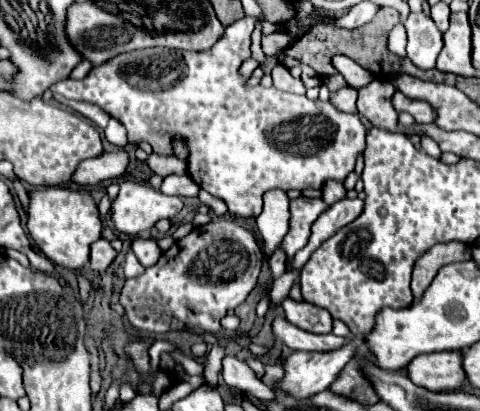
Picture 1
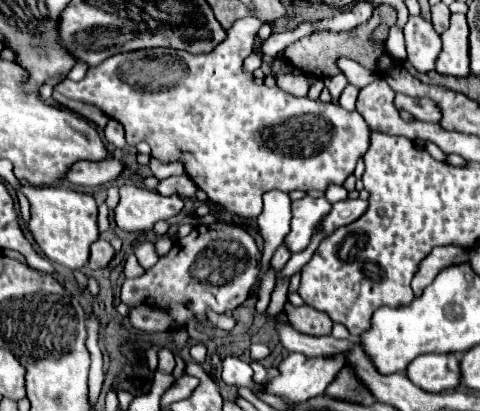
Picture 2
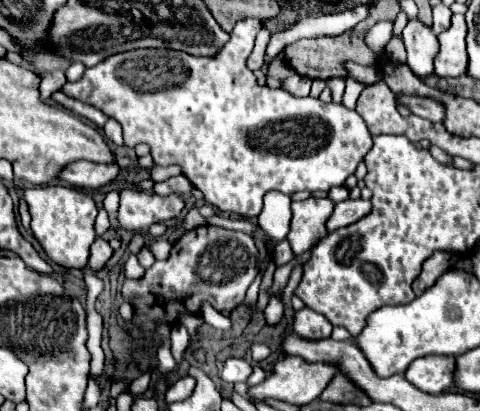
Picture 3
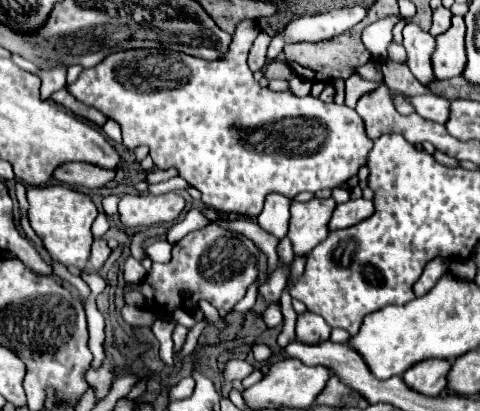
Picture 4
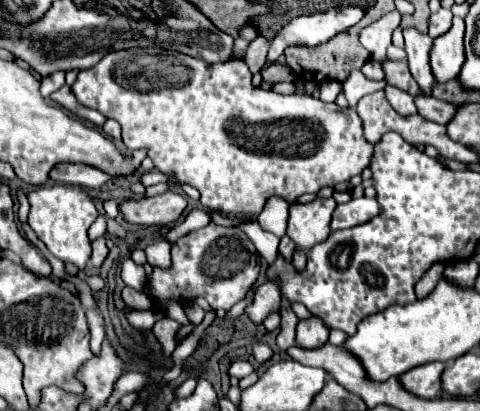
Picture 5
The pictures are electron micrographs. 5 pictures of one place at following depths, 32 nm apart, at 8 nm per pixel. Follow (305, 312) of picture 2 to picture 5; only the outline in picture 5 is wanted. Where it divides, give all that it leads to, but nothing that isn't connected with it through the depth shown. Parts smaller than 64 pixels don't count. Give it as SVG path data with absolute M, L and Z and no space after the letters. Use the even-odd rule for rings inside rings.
M310 316L306 320L298 320L296 326L296 344L302 348L320 348L328 342L330 328L318 316Z

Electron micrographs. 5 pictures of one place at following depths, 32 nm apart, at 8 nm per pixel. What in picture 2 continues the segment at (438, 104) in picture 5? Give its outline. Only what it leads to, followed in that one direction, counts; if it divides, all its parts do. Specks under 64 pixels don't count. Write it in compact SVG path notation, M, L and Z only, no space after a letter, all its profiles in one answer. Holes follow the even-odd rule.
M396 94L394 106L398 110L410 112L416 120L422 120L422 122L438 122L440 120L438 106L428 98L410 98L406 94Z

